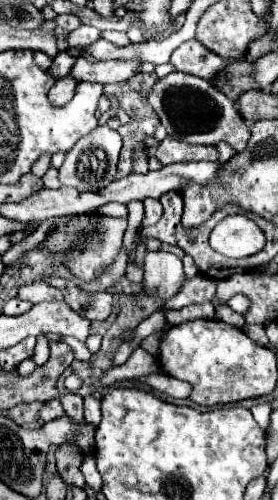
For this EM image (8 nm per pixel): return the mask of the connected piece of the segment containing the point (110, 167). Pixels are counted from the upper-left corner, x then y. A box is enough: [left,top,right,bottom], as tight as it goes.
[59,125,121,191]

